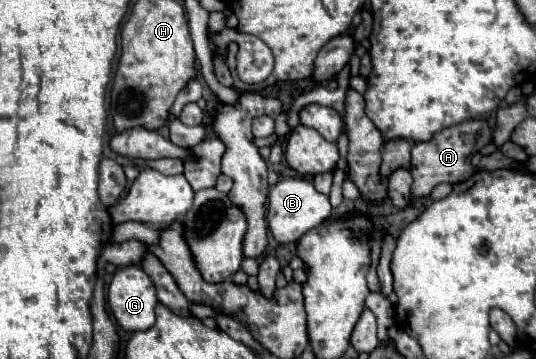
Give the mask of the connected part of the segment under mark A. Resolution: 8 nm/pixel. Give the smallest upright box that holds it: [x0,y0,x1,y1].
[411,120,491,198]

